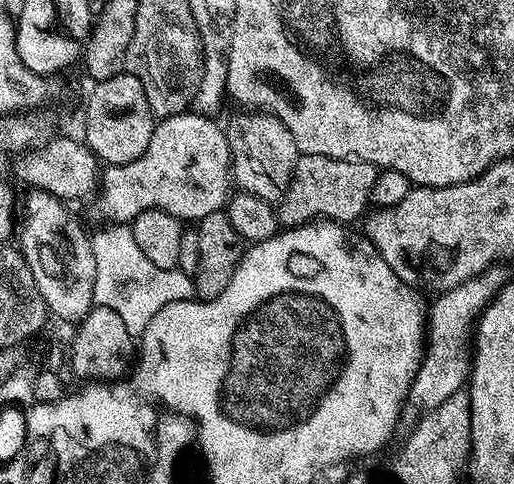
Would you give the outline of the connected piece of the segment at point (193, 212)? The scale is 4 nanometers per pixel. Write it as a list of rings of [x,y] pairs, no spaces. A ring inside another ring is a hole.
[[[195,110],[163,117],[152,129],[150,146],[138,158],[134,158],[134,162],[105,167],[98,185],[98,195],[95,197],[96,212],[104,219],[101,221],[128,224],[138,214],[157,208],[169,212],[181,222],[198,222],[206,218],[206,214],[221,211],[227,205],[234,188],[232,155],[227,131],[221,125],[219,128],[212,120],[215,119],[211,115]]]

